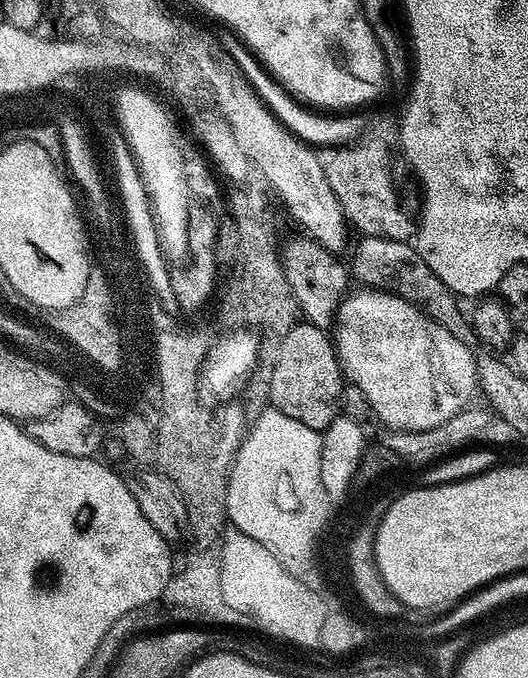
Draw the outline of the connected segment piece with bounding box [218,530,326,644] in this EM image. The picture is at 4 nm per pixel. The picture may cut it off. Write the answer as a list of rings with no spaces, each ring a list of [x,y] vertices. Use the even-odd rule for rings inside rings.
[[[237,530],[223,533],[219,552],[218,567],[224,572],[224,596],[227,599],[235,602],[243,612],[253,612],[256,620],[264,623],[264,631],[273,628],[280,636],[289,636],[304,644],[313,643],[325,618],[326,608],[322,601],[308,592],[303,579],[287,572],[278,558],[262,546],[262,542],[254,542],[254,538]]]

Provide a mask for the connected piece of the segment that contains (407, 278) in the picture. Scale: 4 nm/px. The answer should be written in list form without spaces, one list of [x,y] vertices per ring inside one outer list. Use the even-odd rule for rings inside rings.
[[[379,236],[363,237],[354,258],[354,270],[361,283],[395,292],[428,313],[432,320],[444,327],[455,327],[458,320],[458,303],[455,293],[421,261],[415,247],[403,240],[382,239]]]

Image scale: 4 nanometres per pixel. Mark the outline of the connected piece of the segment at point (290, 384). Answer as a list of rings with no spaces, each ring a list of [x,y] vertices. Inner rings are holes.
[[[309,322],[300,323],[296,332],[284,340],[283,349],[278,351],[275,375],[266,380],[271,407],[318,433],[323,433],[336,421],[346,387],[333,343],[326,335],[325,329]]]

